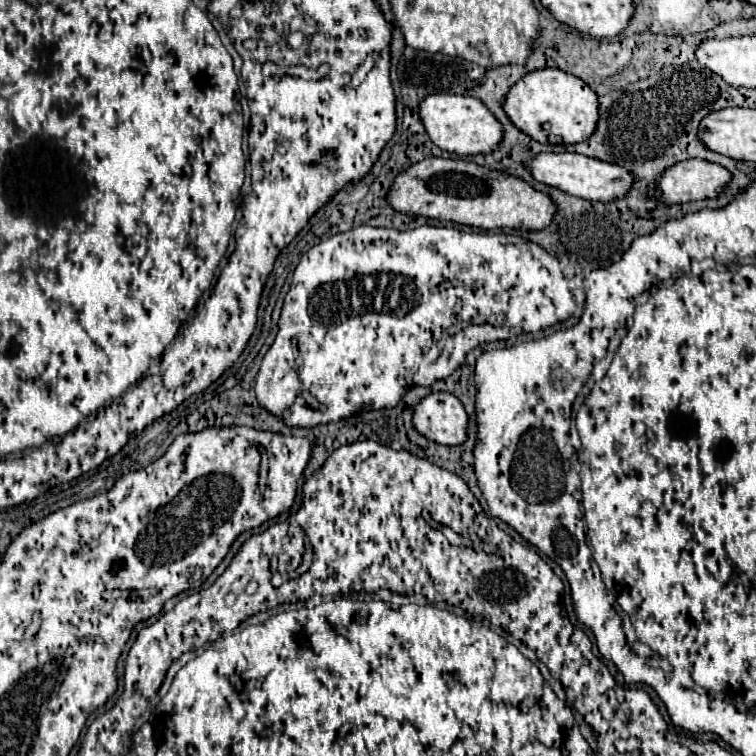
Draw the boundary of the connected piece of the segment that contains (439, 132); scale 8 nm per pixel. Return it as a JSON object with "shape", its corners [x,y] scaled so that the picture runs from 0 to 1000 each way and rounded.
{"shape":[[[570,124],[557,135],[557,159],[573,190],[578,190],[589,201],[602,201],[607,206],[647,204],[657,198],[665,177],[663,161],[657,161],[657,156],[644,146],[644,140],[626,127]]]}

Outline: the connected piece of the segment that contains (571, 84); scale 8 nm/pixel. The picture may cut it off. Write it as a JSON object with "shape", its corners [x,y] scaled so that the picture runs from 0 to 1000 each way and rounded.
{"shape":[[[718,90],[689,103],[668,130],[668,148],[679,164],[716,190],[742,185],[745,190],[774,188],[790,169],[792,127],[769,103],[737,90]]]}

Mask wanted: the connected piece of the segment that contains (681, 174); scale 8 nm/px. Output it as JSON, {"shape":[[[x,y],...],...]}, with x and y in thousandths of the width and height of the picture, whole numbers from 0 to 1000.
{"shape":[[[903,212],[880,228],[869,246],[880,270],[903,270],[954,259],[967,235],[970,230],[954,217],[935,212]]]}

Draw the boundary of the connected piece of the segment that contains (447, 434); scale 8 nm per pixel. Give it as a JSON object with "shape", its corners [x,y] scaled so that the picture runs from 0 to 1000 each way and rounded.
{"shape":[[[573,519],[549,537],[546,561],[565,582],[607,590],[618,582],[620,550],[607,526],[594,519]]]}

